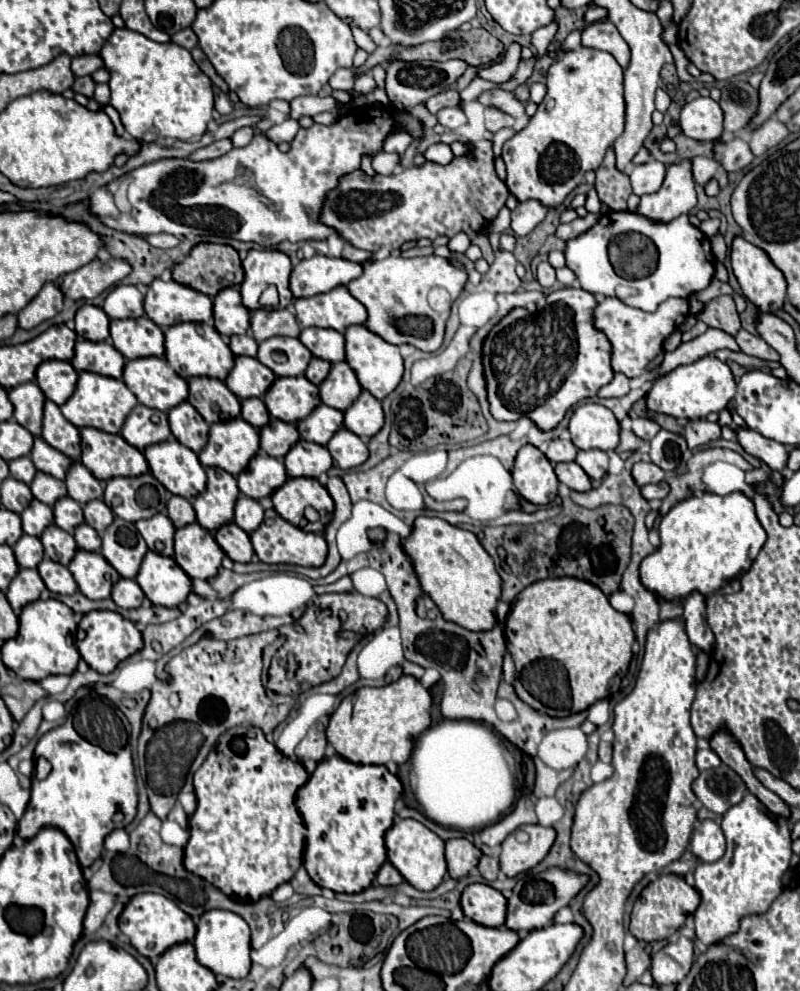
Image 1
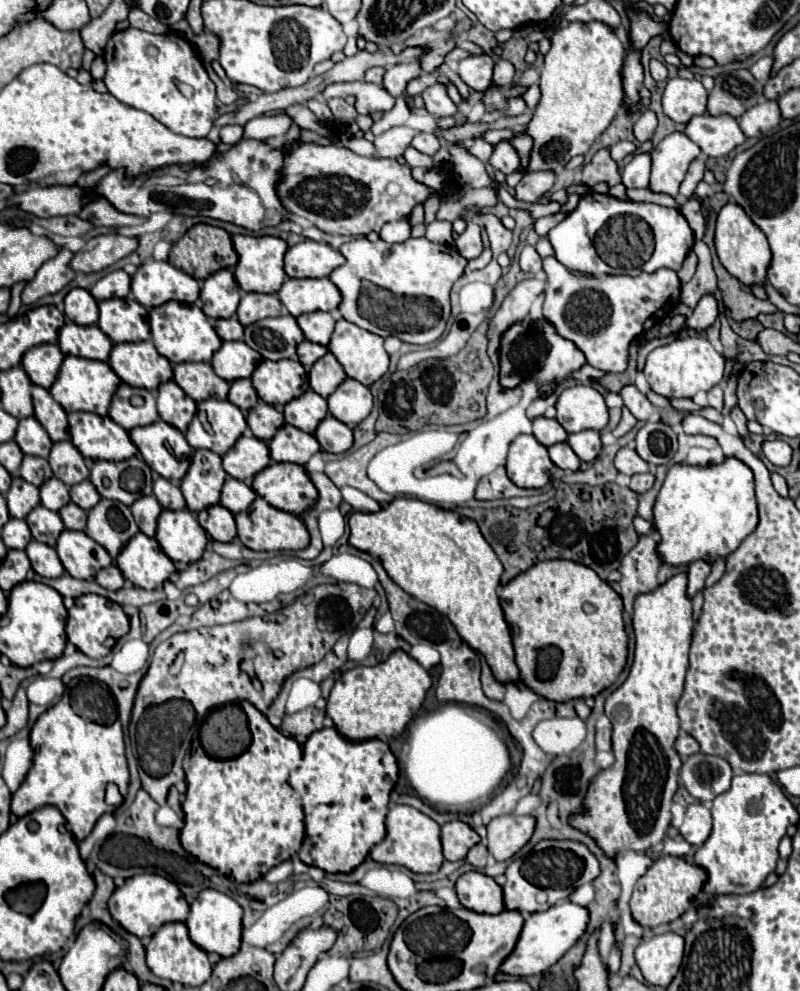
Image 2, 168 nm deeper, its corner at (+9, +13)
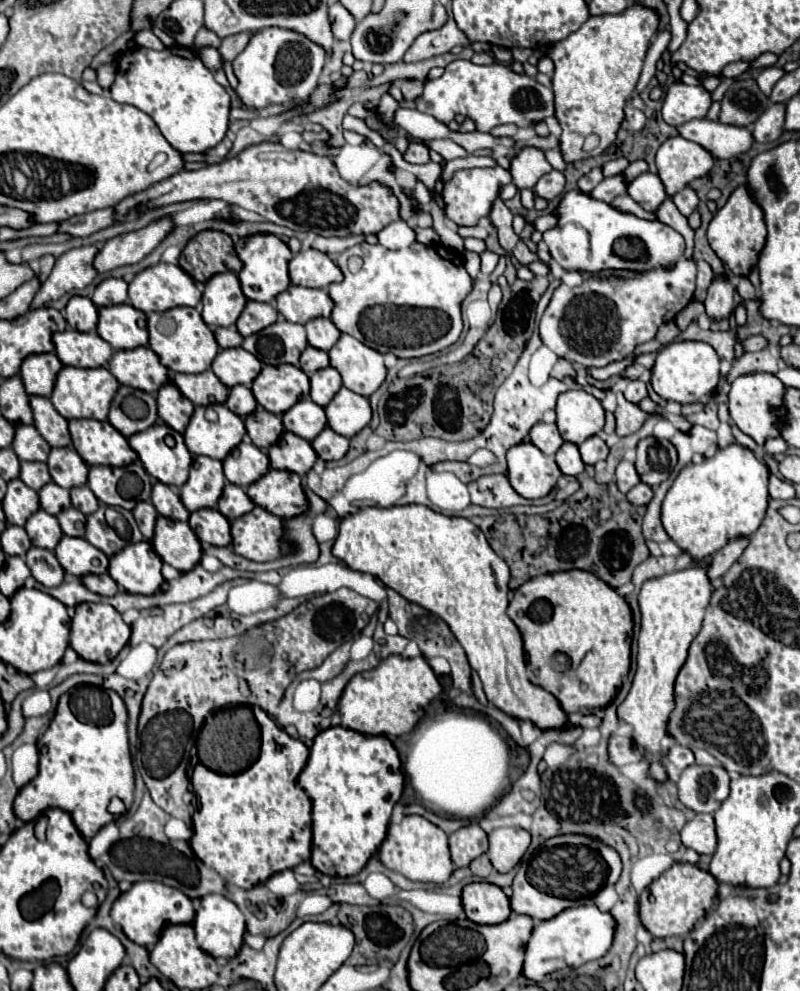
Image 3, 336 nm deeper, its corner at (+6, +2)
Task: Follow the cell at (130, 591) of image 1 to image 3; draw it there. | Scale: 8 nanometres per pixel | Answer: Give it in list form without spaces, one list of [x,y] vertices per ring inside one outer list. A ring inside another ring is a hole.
[[[85,575],[81,579],[81,583],[87,589],[91,589],[93,593],[99,593],[99,595],[105,595],[105,597],[113,597],[119,591],[117,583],[109,575]]]

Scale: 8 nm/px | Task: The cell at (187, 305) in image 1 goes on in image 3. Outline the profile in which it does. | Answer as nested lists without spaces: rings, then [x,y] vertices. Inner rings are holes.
[[[159,263],[155,267],[147,267],[129,283],[129,301],[143,313],[167,311],[173,307],[197,307],[197,303],[201,303],[201,291],[181,267]]]

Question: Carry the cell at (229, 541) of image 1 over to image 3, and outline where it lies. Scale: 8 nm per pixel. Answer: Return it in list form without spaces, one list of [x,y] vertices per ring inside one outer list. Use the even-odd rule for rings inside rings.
[[[217,509],[207,511],[195,511],[189,519],[191,529],[199,537],[199,541],[205,541],[215,547],[227,547],[231,545],[231,523],[227,517],[219,515]]]

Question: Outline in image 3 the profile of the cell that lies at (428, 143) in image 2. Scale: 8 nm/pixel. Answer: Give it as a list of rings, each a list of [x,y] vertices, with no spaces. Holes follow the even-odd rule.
[[[411,141],[411,143],[409,143],[409,149],[407,149],[407,153],[405,153],[405,161],[409,161],[409,163],[419,163],[419,165],[429,163],[429,161],[431,161],[429,149],[427,149],[423,143],[419,143],[419,141]]]

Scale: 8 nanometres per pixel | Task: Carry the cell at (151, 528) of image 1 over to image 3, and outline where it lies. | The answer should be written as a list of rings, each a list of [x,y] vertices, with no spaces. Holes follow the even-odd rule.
[[[147,501],[137,503],[137,507],[133,509],[133,517],[135,517],[135,521],[139,523],[139,531],[143,533],[145,541],[151,541],[153,535],[155,535],[157,515],[159,515],[157,509],[155,509],[151,503],[147,503]]]

